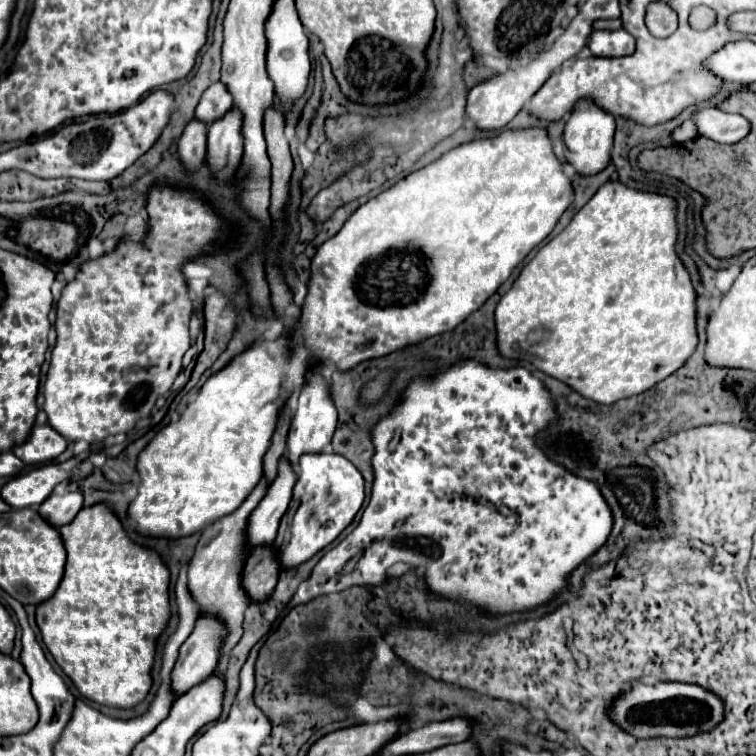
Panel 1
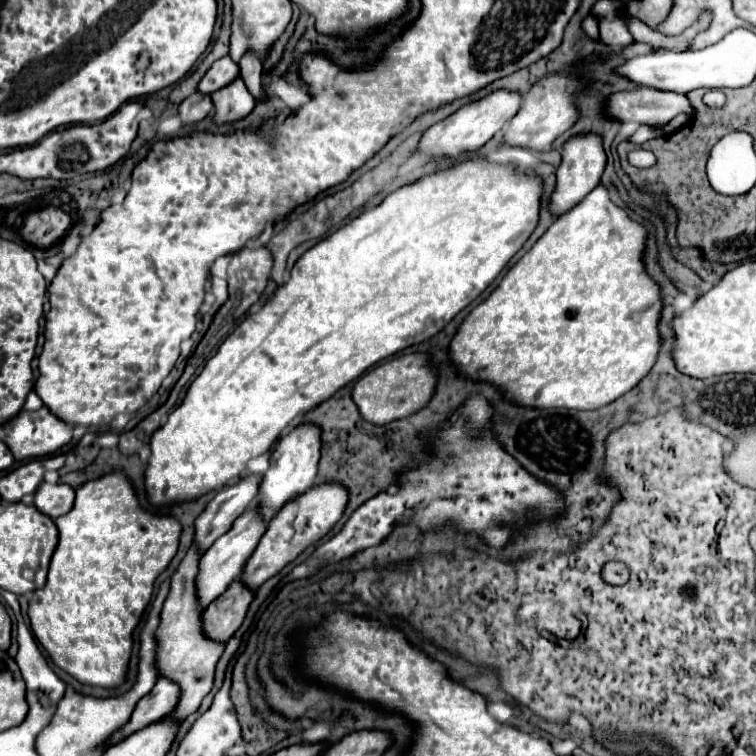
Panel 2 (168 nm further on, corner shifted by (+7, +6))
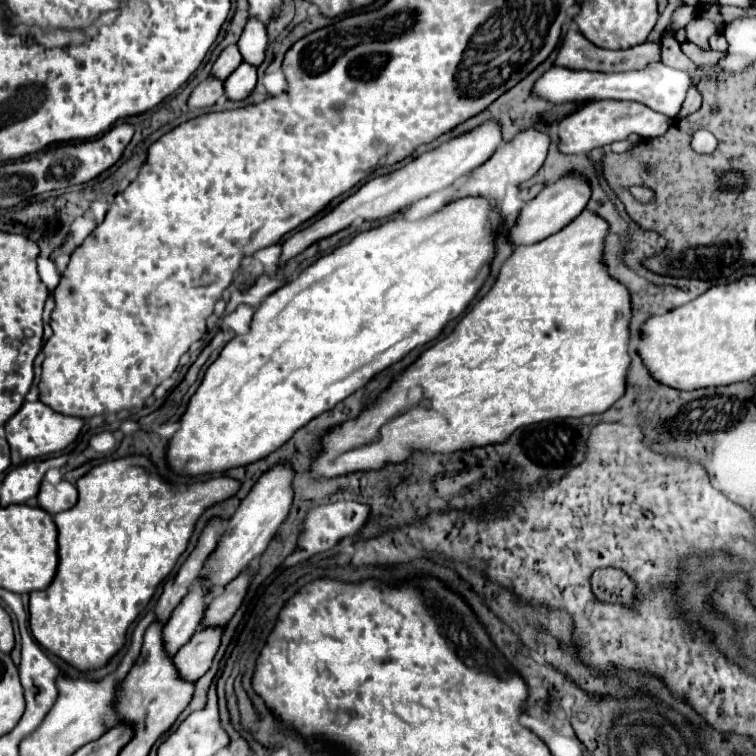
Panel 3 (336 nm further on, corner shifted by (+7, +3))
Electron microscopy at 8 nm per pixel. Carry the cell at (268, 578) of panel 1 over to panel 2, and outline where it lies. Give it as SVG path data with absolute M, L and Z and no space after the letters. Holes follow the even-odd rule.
M232 581L232 585L228 585L228 589L204 611L206 635L216 641L228 641L242 625L252 599L252 589L248 589L242 581Z

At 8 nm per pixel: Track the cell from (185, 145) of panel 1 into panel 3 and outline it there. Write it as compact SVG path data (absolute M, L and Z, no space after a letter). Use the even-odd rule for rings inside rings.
M208 76L204 82L200 82L196 86L196 90L192 92L188 106L190 108L204 108L204 106L212 106L216 104L216 100L224 94L224 82L216 80L214 76Z

